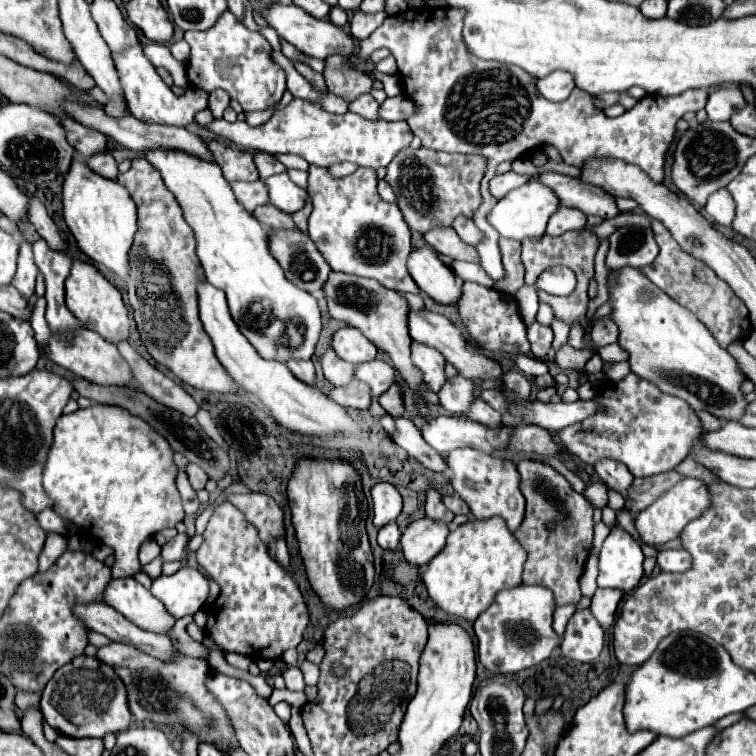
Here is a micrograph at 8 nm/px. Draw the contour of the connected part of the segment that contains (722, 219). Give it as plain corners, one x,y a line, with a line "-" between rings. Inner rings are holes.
719,188
719,190
715,190
715,192
707,198
705,210
707,210
707,214
709,214
717,224
731,226
733,214
735,214
735,202
733,202
731,194
727,192
727,188

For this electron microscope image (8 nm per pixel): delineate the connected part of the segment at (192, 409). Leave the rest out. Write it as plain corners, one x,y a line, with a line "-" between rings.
121,340
117,344
121,356
129,362
135,384
153,400
157,400
163,406
169,406
171,410
177,410
183,416
195,416
199,406
197,402
169,376
165,376
157,366
149,364
127,340

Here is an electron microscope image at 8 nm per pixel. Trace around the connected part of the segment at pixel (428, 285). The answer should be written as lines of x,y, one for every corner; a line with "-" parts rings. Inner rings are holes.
417,248
409,254
407,268
415,284
437,304
451,306
461,298
463,280
447,268
431,248

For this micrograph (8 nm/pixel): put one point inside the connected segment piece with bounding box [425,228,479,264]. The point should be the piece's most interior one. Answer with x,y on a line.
446,241

